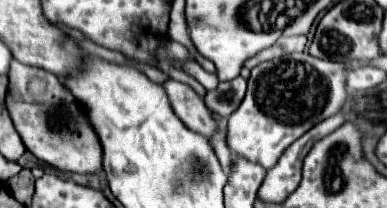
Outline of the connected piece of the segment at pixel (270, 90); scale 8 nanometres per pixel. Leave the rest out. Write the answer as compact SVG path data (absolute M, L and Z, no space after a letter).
M307 52L287 54L255 66L241 106L227 120L227 144L231 152L267 170L275 166L287 146L343 108L347 100L347 72L345 64L319 60Z

